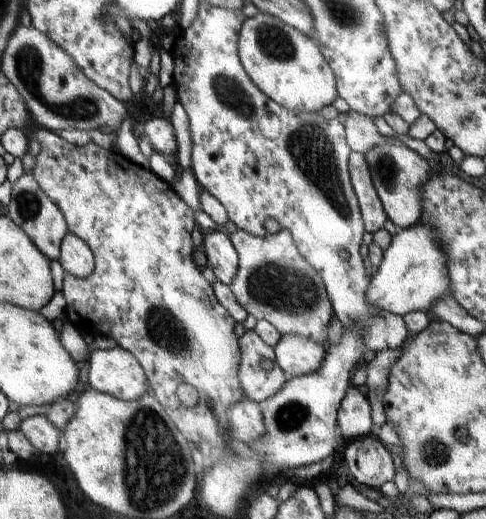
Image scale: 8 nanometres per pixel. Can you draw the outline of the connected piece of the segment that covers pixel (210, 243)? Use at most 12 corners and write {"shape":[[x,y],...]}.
{"shape":[[215,230],[201,249],[217,280],[231,286],[239,257],[230,238]]}

